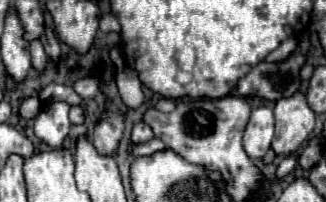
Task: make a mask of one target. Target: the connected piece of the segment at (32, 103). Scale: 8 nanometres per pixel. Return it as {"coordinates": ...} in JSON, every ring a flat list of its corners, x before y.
{"coordinates":[[26,98,26,100,20,104,20,110,18,110,18,112,20,112,20,116,22,116,24,120,32,120,32,118,38,116,40,108,42,108,42,104,40,104,38,98]]}

